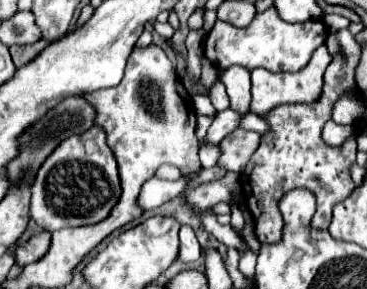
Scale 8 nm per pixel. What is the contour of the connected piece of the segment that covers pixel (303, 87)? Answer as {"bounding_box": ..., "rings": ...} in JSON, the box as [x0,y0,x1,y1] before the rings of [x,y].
{"bounding_box":[251,46,331,116],"rings":[[[319,46],[301,72],[269,72],[265,68],[255,68],[251,72],[251,82],[253,82],[253,100],[251,100],[251,112],[257,116],[265,116],[271,112],[275,106],[281,104],[295,104],[295,102],[317,102],[321,98],[321,88],[323,88],[323,72],[331,62],[331,54],[327,52],[325,46]]]}

